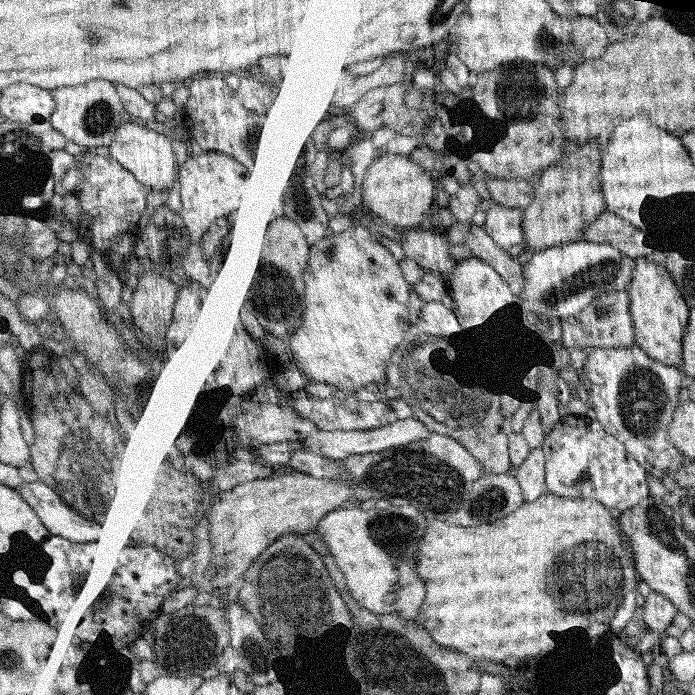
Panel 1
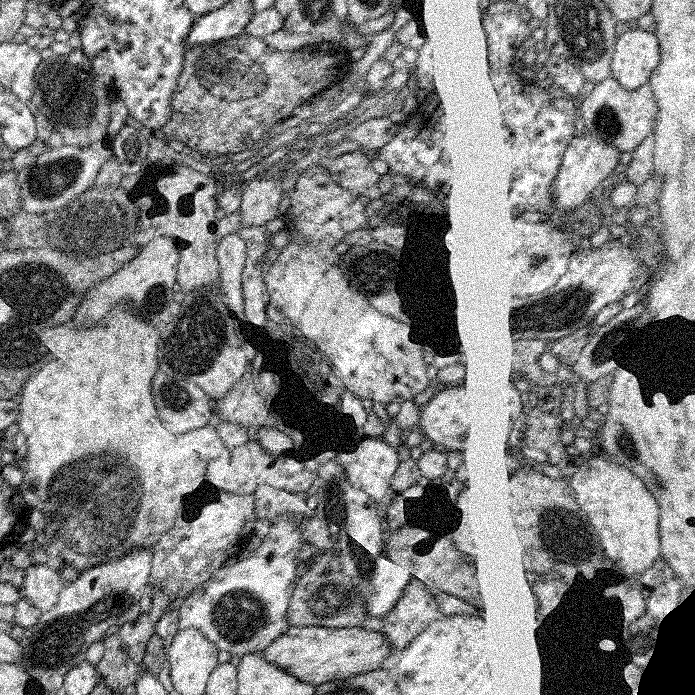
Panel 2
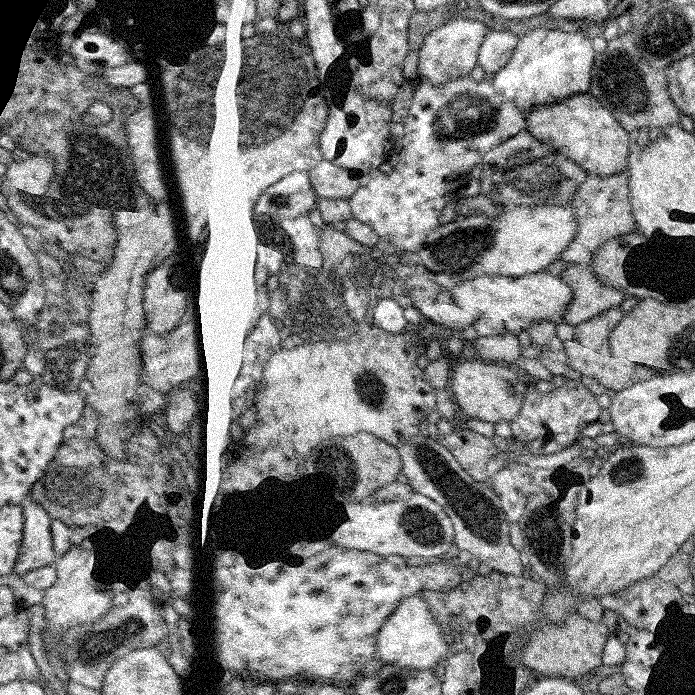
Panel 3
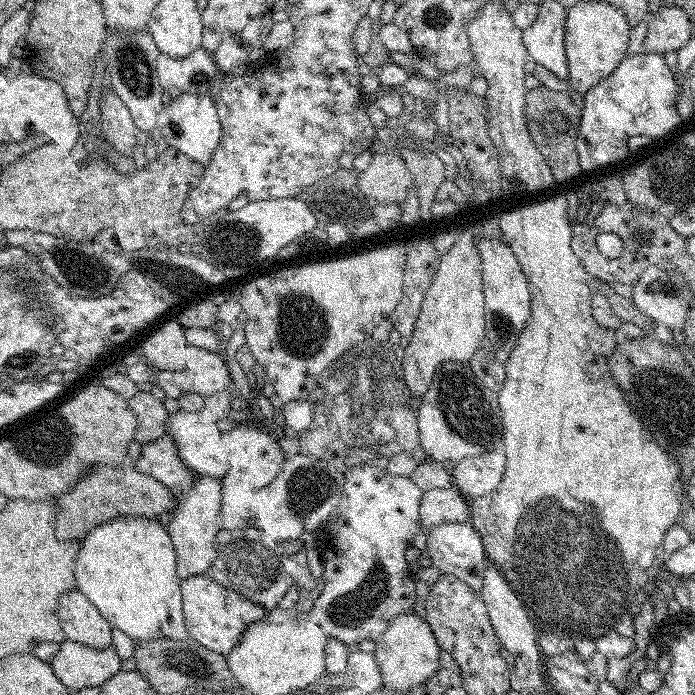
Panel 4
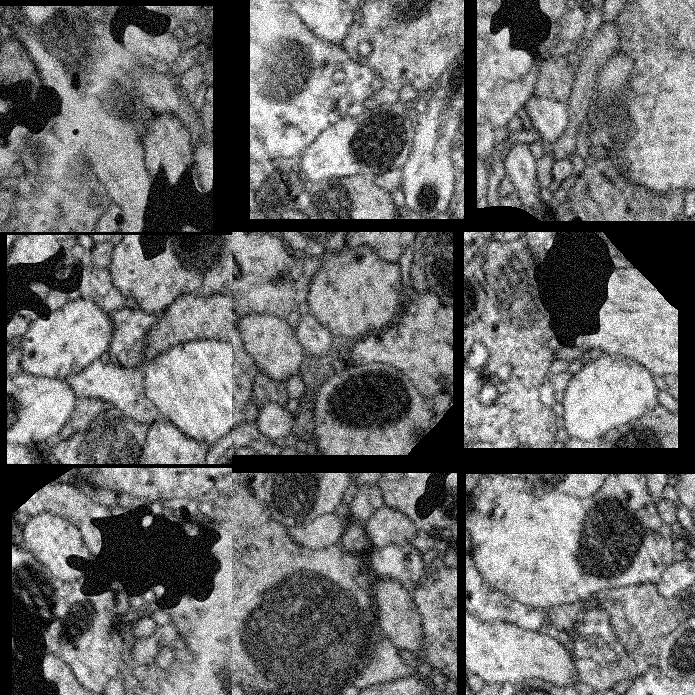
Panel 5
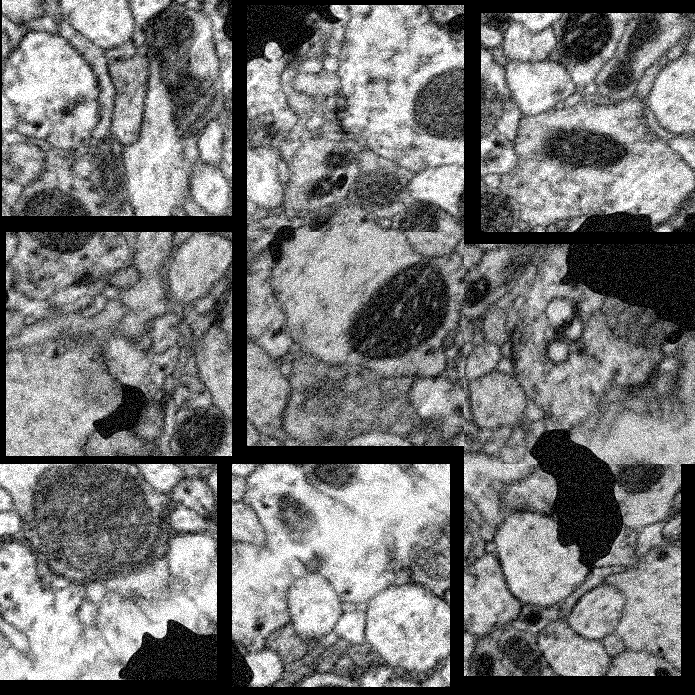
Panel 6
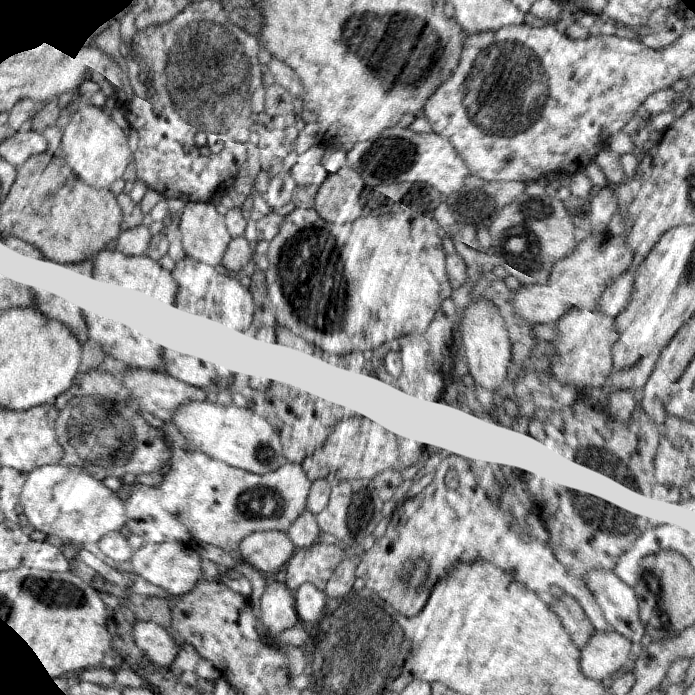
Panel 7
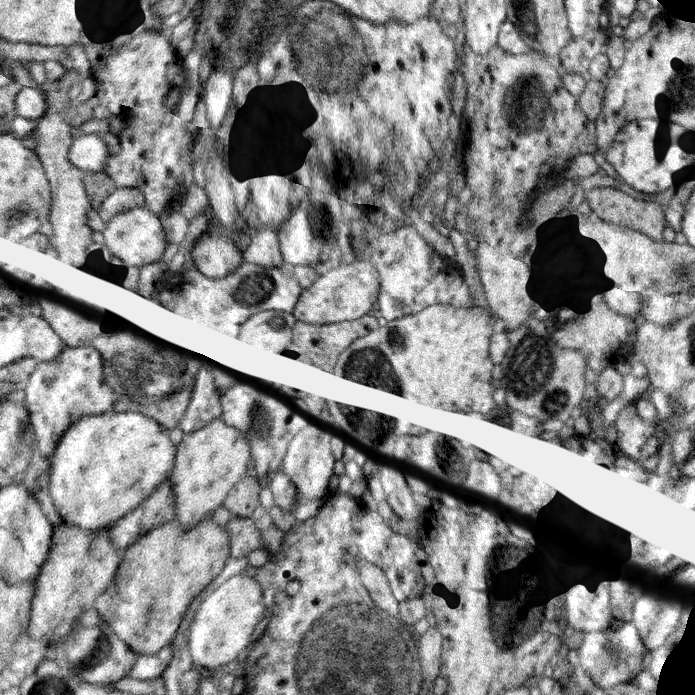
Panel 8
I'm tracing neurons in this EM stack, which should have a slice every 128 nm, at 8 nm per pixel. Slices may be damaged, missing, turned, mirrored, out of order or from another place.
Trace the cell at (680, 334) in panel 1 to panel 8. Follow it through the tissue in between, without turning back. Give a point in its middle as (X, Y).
(59, 390)

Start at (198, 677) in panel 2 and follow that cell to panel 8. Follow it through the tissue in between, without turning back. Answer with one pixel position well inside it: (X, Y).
(132, 238)

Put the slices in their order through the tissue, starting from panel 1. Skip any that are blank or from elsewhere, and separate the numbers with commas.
1, 2, 3, 4, 5, 6, 7, 8

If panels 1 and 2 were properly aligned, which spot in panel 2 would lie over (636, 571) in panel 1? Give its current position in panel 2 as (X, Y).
(86, 573)

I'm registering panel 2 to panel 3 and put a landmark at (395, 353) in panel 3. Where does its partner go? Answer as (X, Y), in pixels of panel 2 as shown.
(372, 392)

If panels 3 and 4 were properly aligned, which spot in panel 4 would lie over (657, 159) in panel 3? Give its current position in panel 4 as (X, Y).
(157, 610)

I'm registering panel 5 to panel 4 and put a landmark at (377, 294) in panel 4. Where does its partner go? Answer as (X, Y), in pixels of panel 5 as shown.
(541, 579)

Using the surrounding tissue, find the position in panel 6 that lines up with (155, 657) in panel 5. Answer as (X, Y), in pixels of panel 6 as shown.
(306, 97)

